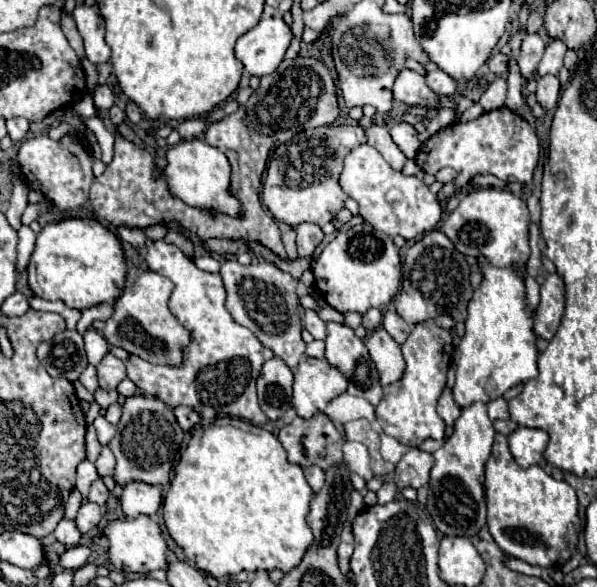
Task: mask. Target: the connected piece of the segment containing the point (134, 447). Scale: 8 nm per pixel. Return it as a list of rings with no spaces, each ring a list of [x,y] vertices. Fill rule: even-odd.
[[[140,395],[128,397],[118,423],[118,433],[108,445],[116,457],[116,483],[126,485],[130,481],[144,481],[150,485],[168,485],[172,459],[178,453],[182,439],[184,431],[178,427],[172,409],[160,399]]]

